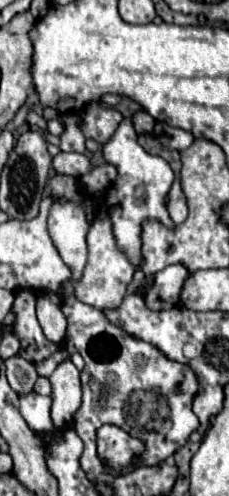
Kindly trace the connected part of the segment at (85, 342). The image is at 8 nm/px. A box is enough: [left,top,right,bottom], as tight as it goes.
[62,296,200,480]

